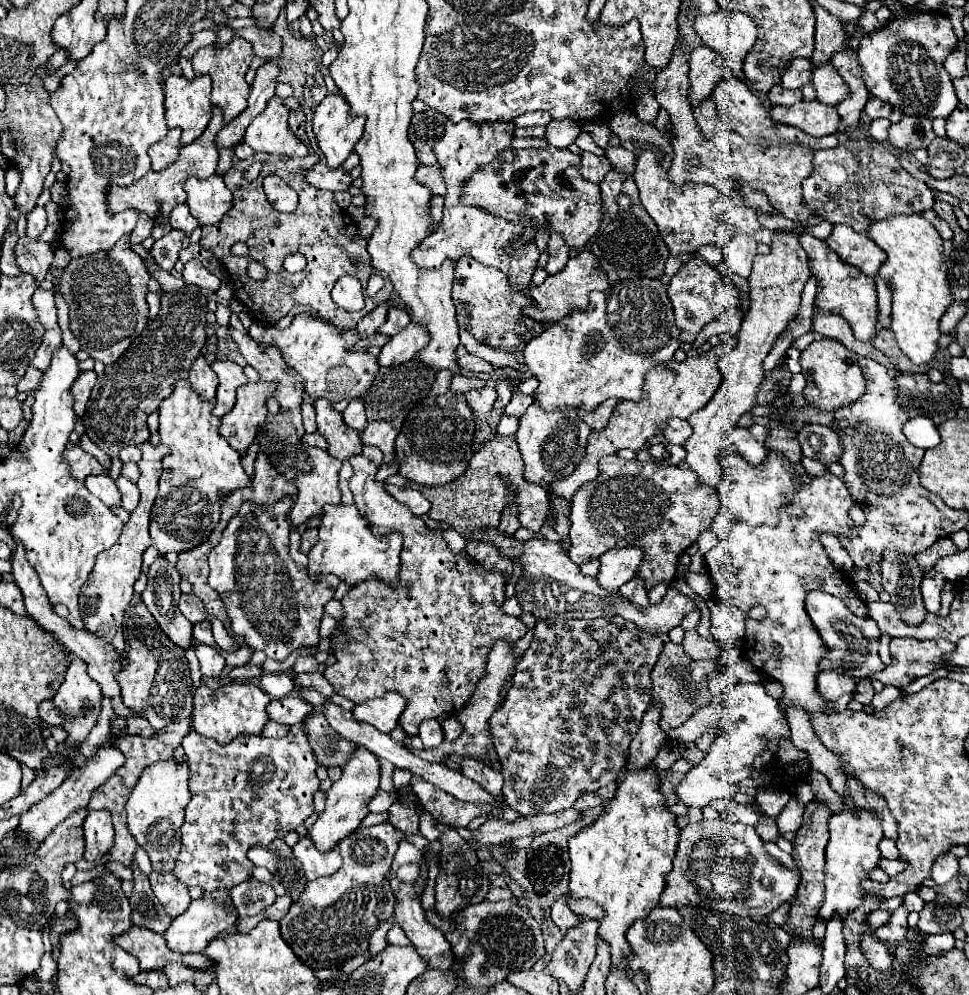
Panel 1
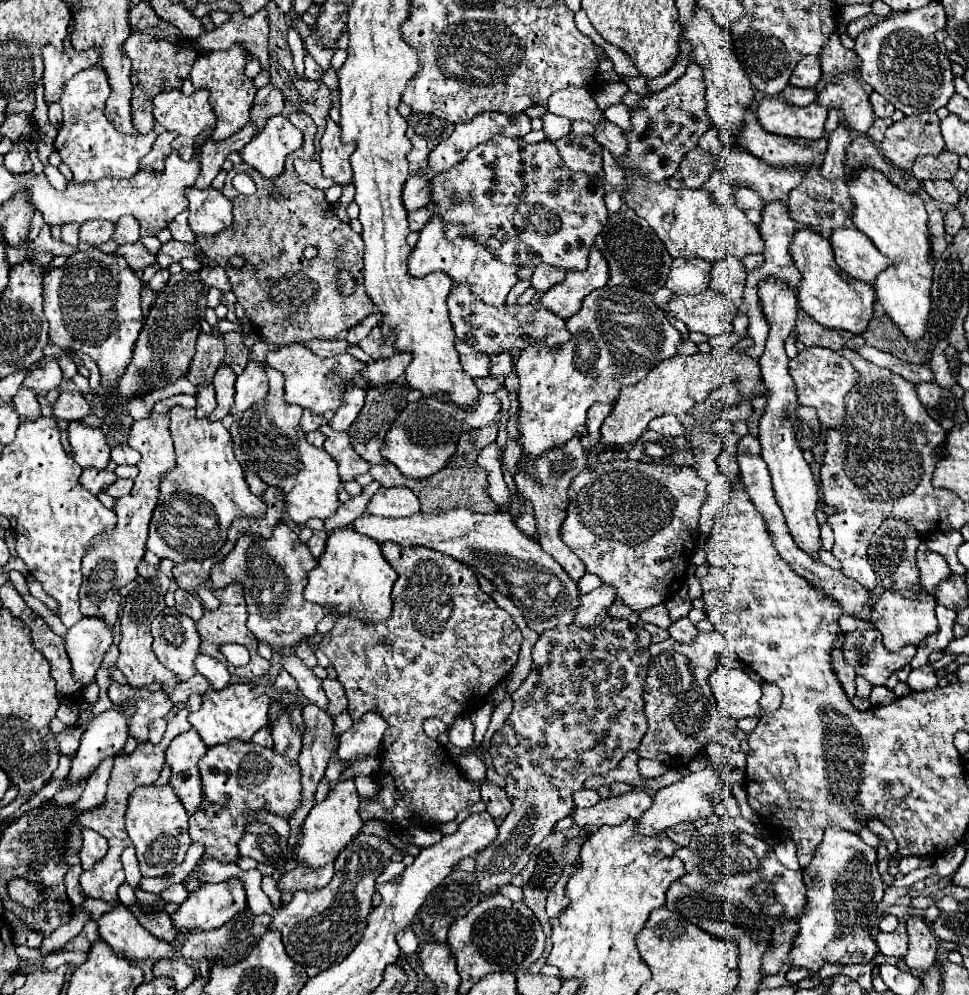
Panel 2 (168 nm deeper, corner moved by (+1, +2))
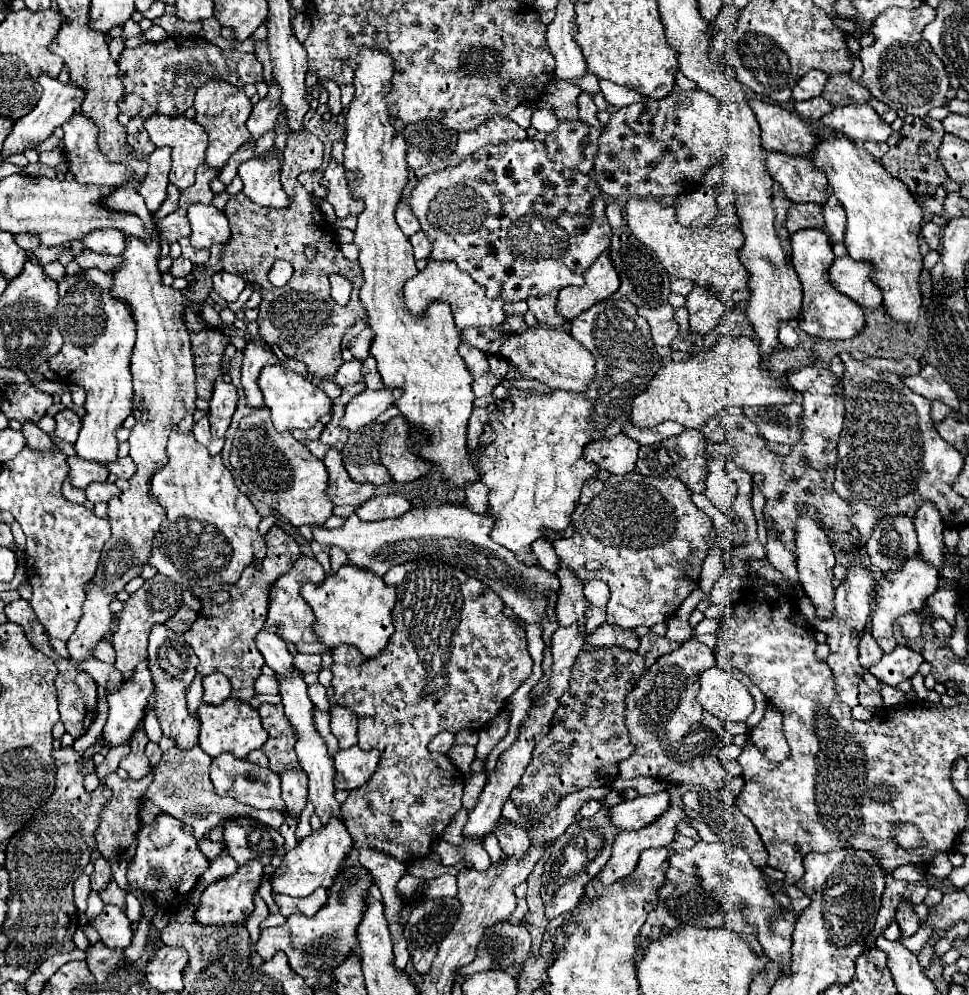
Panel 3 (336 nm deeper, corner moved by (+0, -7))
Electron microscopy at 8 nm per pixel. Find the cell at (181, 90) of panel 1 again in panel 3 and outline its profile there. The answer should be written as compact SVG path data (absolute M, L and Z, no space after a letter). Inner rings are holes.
M152 114L152 118L146 118L144 128L150 134L150 140L156 146L170 146L172 148L172 170L170 170L170 182L178 188L188 188L194 182L196 168L204 162L204 152L208 148L208 136L206 130L194 120L186 116L164 116L164 114Z

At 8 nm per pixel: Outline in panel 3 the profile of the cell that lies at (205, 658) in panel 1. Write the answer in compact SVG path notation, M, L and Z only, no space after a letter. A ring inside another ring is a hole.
M208 674L202 678L202 682L204 682L204 702L208 704L222 704L232 692L232 686L228 678L224 678L224 674Z

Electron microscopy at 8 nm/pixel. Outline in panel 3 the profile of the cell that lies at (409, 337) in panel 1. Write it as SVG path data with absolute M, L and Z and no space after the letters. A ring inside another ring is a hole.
M364 390L362 394L354 396L348 406L346 406L346 414L340 422L342 428L346 428L348 432L356 432L358 428L366 426L368 422L376 420L386 408L390 408L394 404L394 400L398 398L400 390Z

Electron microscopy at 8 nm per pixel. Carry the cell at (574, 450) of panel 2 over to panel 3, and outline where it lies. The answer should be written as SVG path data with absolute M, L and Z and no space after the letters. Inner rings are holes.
M560 562L560 568L556 572L556 576L560 578L560 592L558 592L558 602L556 602L556 618L560 626L570 626L570 624L578 624L580 630L584 630L584 610L588 608L588 600L584 598L584 582L580 582L580 578L576 578L572 574L572 570L568 570L568 566L564 566Z

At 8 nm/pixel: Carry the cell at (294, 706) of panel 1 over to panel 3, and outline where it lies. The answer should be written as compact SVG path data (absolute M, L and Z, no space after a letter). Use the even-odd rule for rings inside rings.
M302 768L284 770L282 778L282 798L288 806L288 814L296 816L304 810L308 802L308 778Z

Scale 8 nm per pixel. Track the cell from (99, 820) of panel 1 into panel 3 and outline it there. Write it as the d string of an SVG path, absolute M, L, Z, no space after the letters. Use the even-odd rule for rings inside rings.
M104 856L94 860L94 874L90 876L90 880L92 880L92 890L94 892L102 892L108 886L108 882L110 882L110 866L108 866Z

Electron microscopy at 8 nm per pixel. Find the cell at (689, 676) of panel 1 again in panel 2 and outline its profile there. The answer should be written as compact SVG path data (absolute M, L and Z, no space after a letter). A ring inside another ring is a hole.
M719 631L699 633L691 643L667 639L649 647L651 663L645 679L645 717L649 729L635 749L643 759L657 759L669 769L687 767L693 757L699 757L709 743L719 741L723 717L715 705L715 697L707 685L707 677L717 669L719 657L733 655L735 641Z

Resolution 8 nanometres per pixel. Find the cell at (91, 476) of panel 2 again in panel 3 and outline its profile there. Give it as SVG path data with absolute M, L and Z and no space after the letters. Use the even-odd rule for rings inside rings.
M70 456L68 466L70 466L72 484L80 490L86 490L92 482L108 480L108 468L98 464L98 462L88 462L80 456Z

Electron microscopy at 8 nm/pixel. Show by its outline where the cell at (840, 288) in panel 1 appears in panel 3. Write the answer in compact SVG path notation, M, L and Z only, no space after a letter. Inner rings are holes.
M806 228L798 230L792 236L792 266L802 282L804 302L802 312L798 314L798 324L810 336L826 338L826 340L848 340L856 336L864 328L864 308L852 302L848 296L836 292L836 288L828 280L828 268L836 258L832 252L832 244L822 230Z

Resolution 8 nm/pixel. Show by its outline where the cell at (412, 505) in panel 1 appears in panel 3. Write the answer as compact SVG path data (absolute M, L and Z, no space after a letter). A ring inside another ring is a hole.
M386 494L386 496L374 496L364 506L356 510L360 520L366 522L378 522L378 520L388 520L388 518L400 518L404 516L412 504L400 496L400 494Z

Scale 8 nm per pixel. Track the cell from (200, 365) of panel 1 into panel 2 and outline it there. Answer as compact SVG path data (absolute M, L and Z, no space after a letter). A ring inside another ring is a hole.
M205 385L199 389L197 395L197 417L209 417L209 413L215 409L215 391L213 385Z

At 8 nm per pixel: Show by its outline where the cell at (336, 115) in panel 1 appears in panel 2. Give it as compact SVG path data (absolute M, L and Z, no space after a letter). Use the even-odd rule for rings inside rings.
M331 119L327 121L325 135L321 139L321 167L323 175L331 177L337 185L345 187L353 183L353 169L351 169L351 153L355 151L355 145L345 145L341 141L341 129Z

